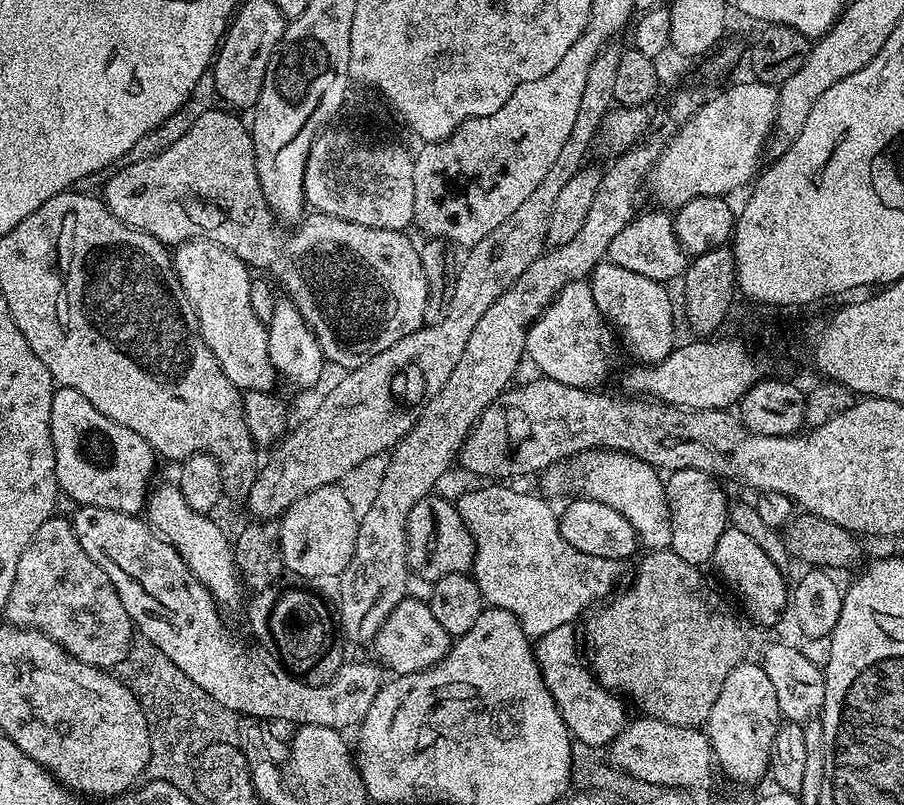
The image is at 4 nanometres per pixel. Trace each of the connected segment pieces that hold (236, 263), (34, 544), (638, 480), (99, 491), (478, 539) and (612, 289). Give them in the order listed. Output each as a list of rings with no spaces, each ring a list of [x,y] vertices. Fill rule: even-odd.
[[[203,238],[187,240],[171,253],[171,258],[184,299],[194,313],[195,327],[206,346],[210,346],[226,378],[230,378],[232,385],[244,392],[271,393],[272,387],[278,384],[278,377],[268,353],[267,327],[250,306],[253,277],[248,265],[243,264],[230,250]]]
[[[60,514],[42,522],[34,538],[30,538],[30,546],[22,550],[18,570],[14,570],[14,586],[10,586],[10,598],[2,612],[8,615],[9,625],[34,628],[58,642],[79,661],[105,670],[119,667],[126,661],[136,632],[133,621],[126,614],[126,606],[122,606],[122,598],[118,598],[118,590],[114,590],[114,582],[110,582],[110,578],[106,578],[106,570],[102,570],[98,562],[93,562],[86,550],[82,550],[71,519],[64,517],[63,520]]]
[[[610,448],[579,452],[567,462],[551,464],[539,480],[549,497],[560,496],[573,488],[576,491],[573,493],[579,494],[585,500],[606,502],[606,506],[614,506],[626,518],[626,522],[634,526],[637,541],[643,547],[645,544],[645,549],[671,549],[671,510],[665,481],[657,469],[646,461],[631,456],[629,452],[614,452]]]
[[[63,386],[53,391],[48,425],[54,442],[56,483],[60,485],[61,493],[73,500],[73,505],[102,506],[106,510],[133,514],[145,511],[146,497],[153,483],[152,471],[156,468],[158,454],[144,438],[134,434],[134,430],[126,430],[126,426],[118,426],[118,422],[106,418],[106,414],[94,410],[94,406],[90,406],[90,402],[86,402],[86,398],[78,394],[78,390]]]
[[[500,482],[485,484],[488,484],[485,488],[472,488],[462,493],[460,500],[455,501],[458,514],[476,543],[470,575],[484,595],[485,605],[510,610],[526,635],[539,638],[558,626],[576,622],[580,615],[583,617],[589,609],[607,601],[617,591],[625,565],[618,560],[582,554],[582,550],[570,546],[570,542],[562,538],[557,509],[552,509],[543,495],[540,497],[532,492],[519,492],[516,488],[503,488]]]
[[[601,262],[587,281],[598,310],[614,325],[623,347],[625,344],[632,351],[632,356],[636,359],[633,361],[657,364],[677,347],[672,296],[664,289],[667,287],[661,281],[646,278],[643,274],[634,274],[634,270],[622,270],[622,266],[611,262]]]

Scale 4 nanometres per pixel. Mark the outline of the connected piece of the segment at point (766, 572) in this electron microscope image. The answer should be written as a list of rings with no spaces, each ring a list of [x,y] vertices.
[[[728,526],[714,547],[710,564],[724,575],[725,582],[736,591],[736,596],[740,599],[741,606],[748,611],[749,618],[764,628],[770,627],[776,616],[776,591],[780,588],[782,577],[778,566],[774,566],[770,558],[762,554],[762,549],[754,546],[754,542],[746,538],[746,534]]]

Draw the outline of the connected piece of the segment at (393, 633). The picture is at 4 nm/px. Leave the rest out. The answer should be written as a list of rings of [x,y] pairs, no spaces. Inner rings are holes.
[[[405,598],[394,606],[386,622],[378,630],[378,634],[370,642],[380,656],[388,656],[388,664],[393,673],[405,676],[426,670],[437,664],[446,655],[450,647],[450,637],[446,630],[442,630],[438,618],[430,610],[430,606],[422,600]]]

